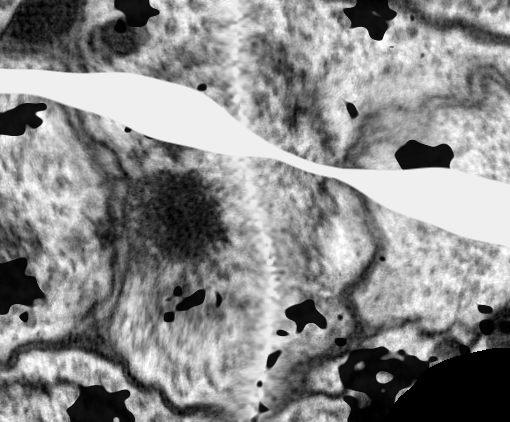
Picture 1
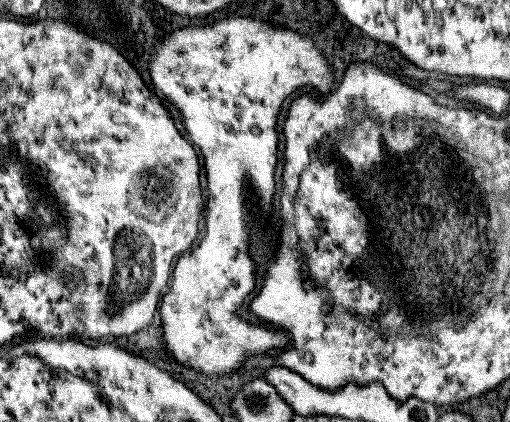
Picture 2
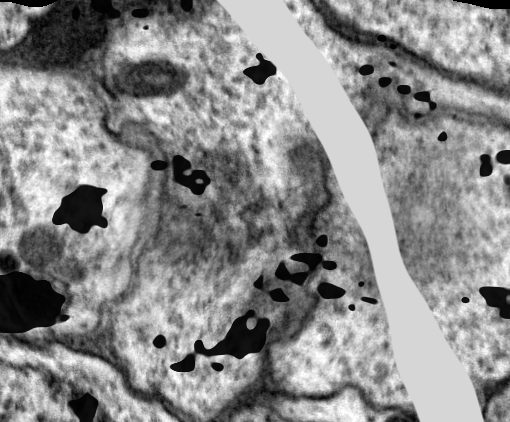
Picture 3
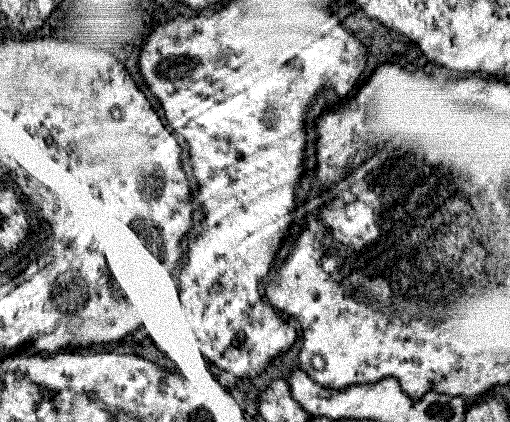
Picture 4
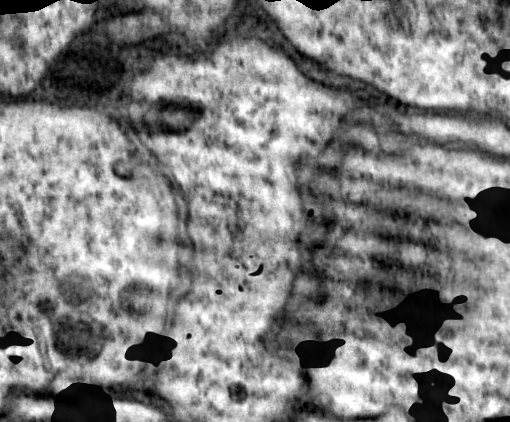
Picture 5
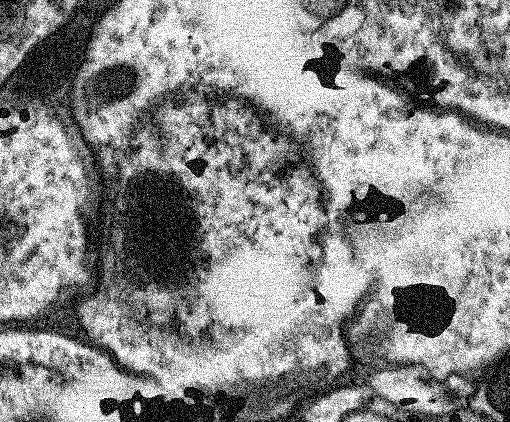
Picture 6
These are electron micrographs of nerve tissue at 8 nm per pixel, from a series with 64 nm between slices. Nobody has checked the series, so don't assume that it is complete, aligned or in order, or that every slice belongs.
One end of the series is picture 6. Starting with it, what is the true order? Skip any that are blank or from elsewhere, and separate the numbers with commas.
6, 1, 3, 5, 4, 2

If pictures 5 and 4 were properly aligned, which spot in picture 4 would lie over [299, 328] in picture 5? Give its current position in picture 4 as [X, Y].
[299, 283]

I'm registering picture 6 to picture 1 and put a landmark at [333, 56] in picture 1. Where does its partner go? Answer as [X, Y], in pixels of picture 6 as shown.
[318, 123]

